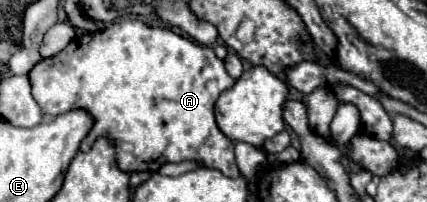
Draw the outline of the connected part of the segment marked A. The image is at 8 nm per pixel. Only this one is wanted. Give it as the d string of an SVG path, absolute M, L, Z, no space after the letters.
M120 20L108 24L100 32L74 38L60 54L40 60L28 74L32 96L44 116L60 116L70 110L86 110L92 118L92 130L82 140L80 150L86 152L98 136L108 134L116 146L116 162L125 172L156 172L162 166L162 156L168 144L168 162L196 160L204 168L220 170L224 176L238 178L234 160L234 144L216 126L214 102L220 92L234 84L224 62L216 58L212 48L194 44L170 30L148 28L140 20Z

